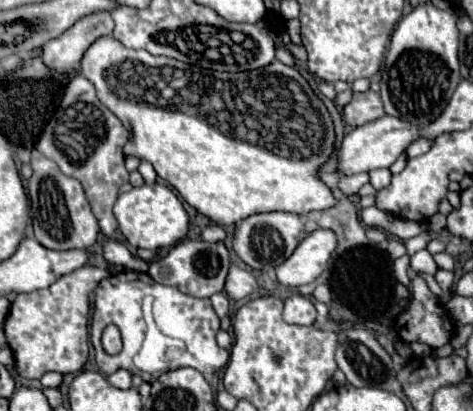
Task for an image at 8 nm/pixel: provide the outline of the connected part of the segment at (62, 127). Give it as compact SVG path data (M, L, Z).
M77 73L63 95L63 101L43 131L37 149L53 159L59 169L81 181L85 195L91 203L91 209L99 221L99 231L111 239L117 231L117 219L113 215L113 203L119 195L119 187L129 181L129 173L125 169L123 145L129 141L129 131L123 123L97 99L95 87L81 73Z

